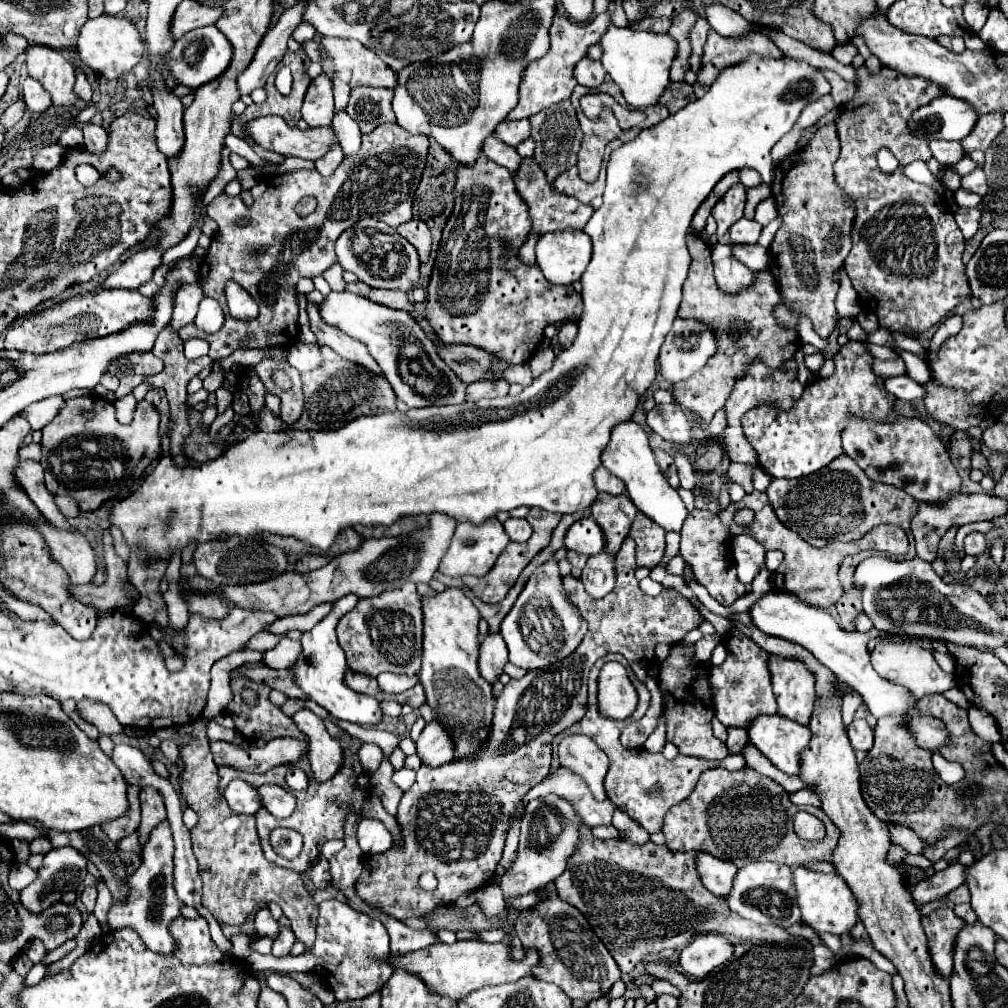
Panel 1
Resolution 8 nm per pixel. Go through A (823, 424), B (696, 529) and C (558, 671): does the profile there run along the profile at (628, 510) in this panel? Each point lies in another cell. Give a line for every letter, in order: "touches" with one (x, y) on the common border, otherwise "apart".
A: apart
B: apart
C: touches (621, 546)

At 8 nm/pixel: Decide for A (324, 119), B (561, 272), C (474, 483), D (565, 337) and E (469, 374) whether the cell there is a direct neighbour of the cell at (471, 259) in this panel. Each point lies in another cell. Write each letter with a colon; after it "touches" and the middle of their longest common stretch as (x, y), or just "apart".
A: apart
B: touches (547, 279)
C: touches (582, 307)
D: touches (569, 320)
E: touches (481, 349)

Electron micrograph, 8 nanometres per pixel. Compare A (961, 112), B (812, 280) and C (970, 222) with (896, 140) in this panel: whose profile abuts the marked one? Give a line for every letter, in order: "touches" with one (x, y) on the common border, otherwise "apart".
A: touches (912, 115)
B: touches (843, 191)
C: touches (958, 225)

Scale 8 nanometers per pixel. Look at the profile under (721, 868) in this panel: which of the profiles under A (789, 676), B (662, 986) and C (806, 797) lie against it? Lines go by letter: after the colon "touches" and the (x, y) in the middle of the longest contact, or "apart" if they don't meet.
A: apart
B: apart
C: apart

